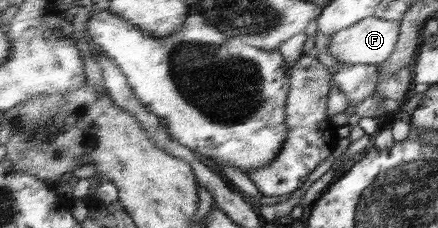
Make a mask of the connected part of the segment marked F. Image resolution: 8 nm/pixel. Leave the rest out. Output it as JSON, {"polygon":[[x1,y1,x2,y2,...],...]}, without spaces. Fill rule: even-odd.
{"polygon":[[369,17,331,36,327,49,349,65,379,65,395,51,400,23]]}

